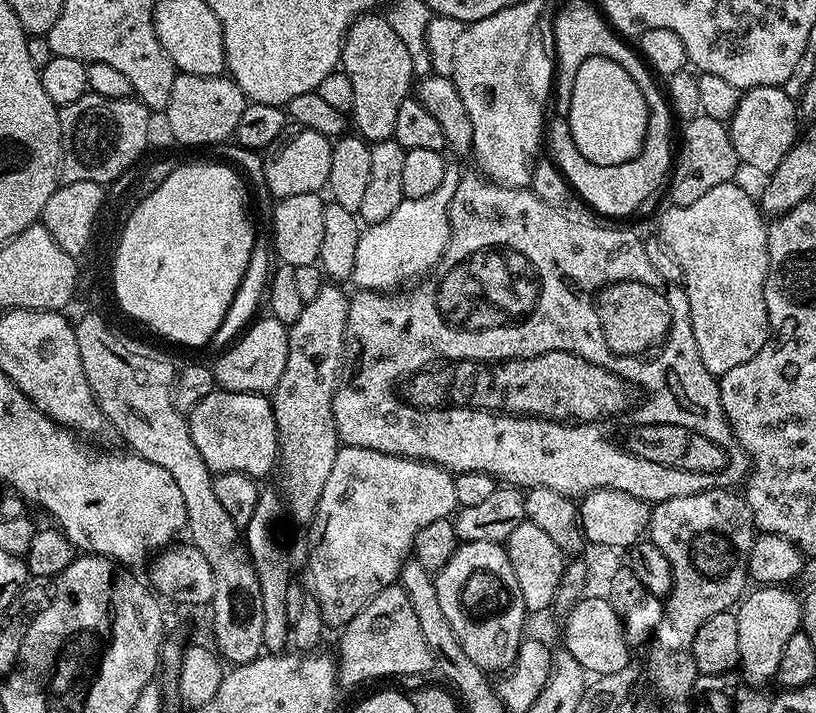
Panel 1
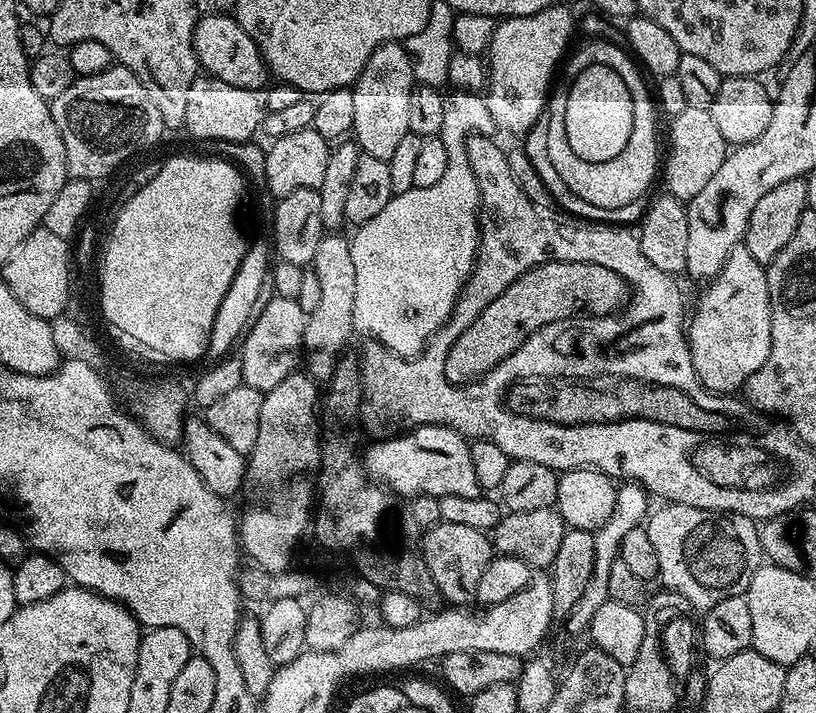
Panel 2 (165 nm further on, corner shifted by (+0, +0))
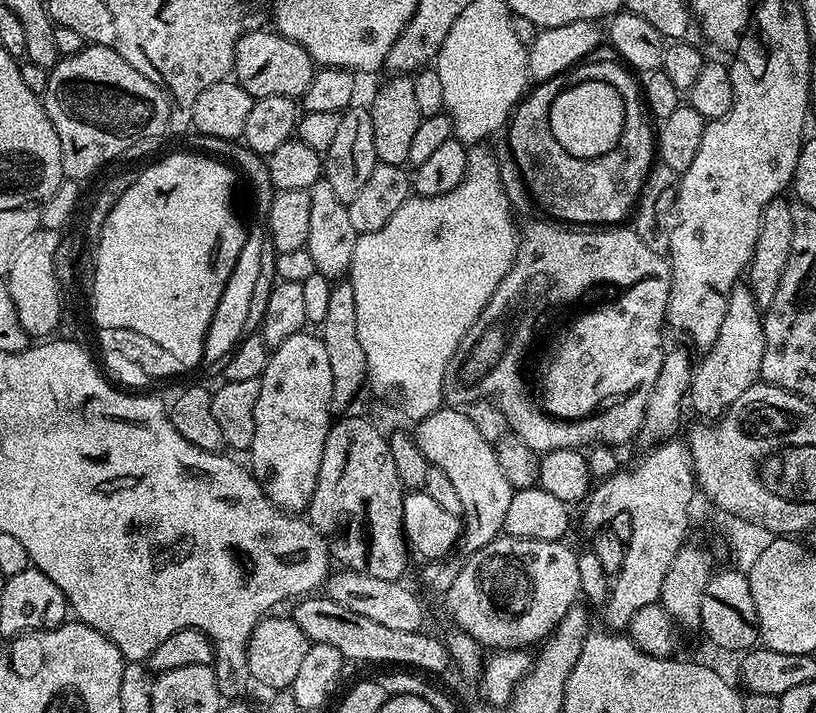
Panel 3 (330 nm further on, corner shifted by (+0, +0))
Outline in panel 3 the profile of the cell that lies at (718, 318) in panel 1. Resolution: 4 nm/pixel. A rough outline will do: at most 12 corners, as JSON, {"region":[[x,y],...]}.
{"region":[[746,286],[728,299],[718,338],[686,397],[723,416],[760,380],[764,321]]}

